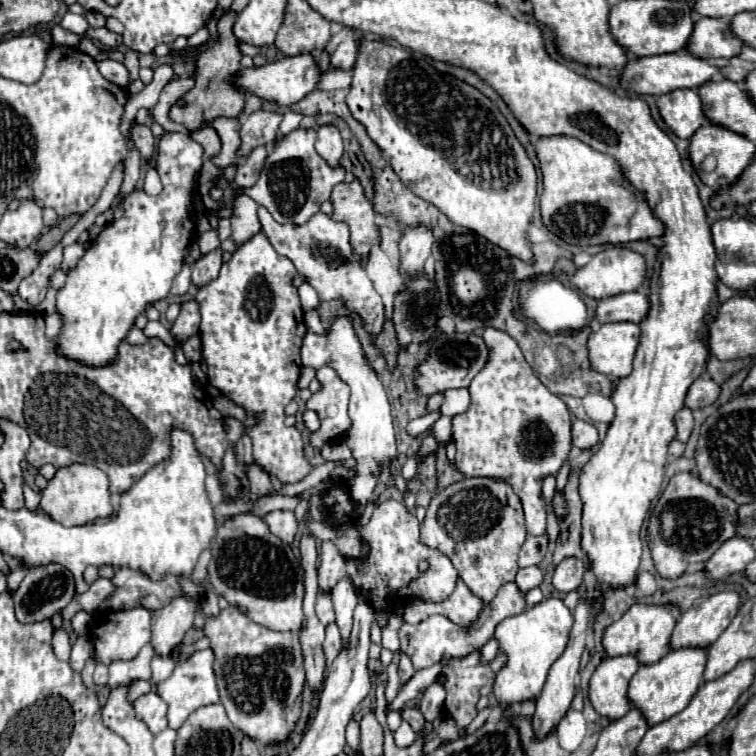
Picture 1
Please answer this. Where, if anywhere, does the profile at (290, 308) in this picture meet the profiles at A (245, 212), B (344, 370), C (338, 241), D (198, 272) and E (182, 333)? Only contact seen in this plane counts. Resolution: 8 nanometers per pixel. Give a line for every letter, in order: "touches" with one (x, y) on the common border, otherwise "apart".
A: touches (249, 238)
B: touches (300, 349)
C: touches (278, 252)
D: touches (211, 280)
E: touches (199, 313)

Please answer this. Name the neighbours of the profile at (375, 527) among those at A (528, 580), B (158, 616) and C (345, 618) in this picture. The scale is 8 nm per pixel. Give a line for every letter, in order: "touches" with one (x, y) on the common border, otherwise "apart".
A: apart
B: apart
C: touches (352, 584)

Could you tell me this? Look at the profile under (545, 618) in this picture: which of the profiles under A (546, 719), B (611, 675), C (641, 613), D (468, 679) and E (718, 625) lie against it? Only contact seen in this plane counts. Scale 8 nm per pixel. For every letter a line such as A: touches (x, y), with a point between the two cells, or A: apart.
A: touches (558, 657)
B: apart
C: apart
D: touches (499, 668)
E: apart

